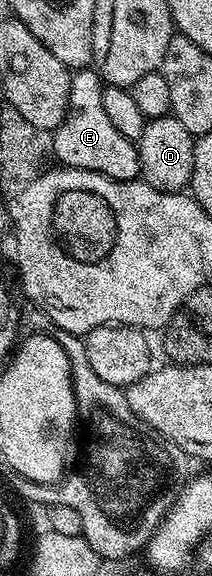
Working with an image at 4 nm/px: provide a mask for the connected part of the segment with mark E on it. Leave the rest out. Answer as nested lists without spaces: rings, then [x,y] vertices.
[[[94,67],[80,68],[72,75],[67,117],[53,132],[54,159],[56,156],[59,159],[56,161],[65,168],[93,170],[114,180],[138,180],[141,173],[136,141],[125,138],[125,134],[118,132],[105,114],[101,98],[104,87],[105,81]]]

